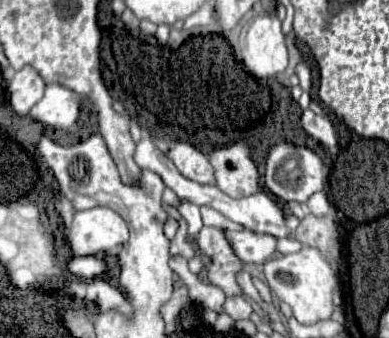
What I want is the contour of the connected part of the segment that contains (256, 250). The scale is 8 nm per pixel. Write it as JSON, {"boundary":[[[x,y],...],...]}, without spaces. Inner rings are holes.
{"boundary":[[[226,231],[232,249],[244,263],[264,263],[276,253],[276,237],[256,231]]]}

